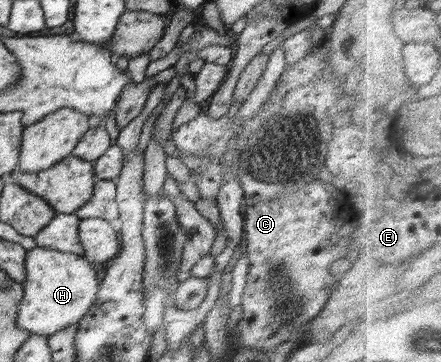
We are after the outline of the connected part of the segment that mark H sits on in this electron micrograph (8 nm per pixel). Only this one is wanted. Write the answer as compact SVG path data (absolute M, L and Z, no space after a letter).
M37 246L26 251L24 268L24 292L16 315L16 324L23 331L48 338L77 324L93 307L101 273L89 260L69 252Z

